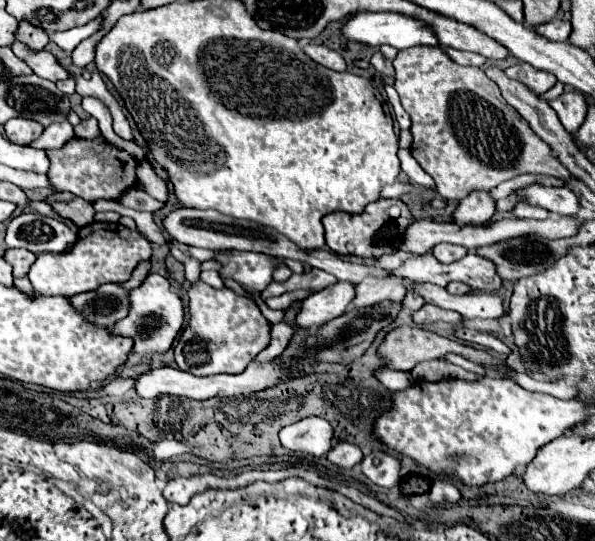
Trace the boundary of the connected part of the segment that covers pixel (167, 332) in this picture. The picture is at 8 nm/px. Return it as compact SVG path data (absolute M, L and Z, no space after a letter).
M149 273L143 283L135 289L131 289L127 293L129 297L129 313L125 319L117 321L111 327L111 335L115 337L131 337L133 339L133 351L135 355L163 355L173 339L177 337L183 319L185 319L185 311L183 311L183 301L179 299L179 295L171 289L171 283L157 273Z

